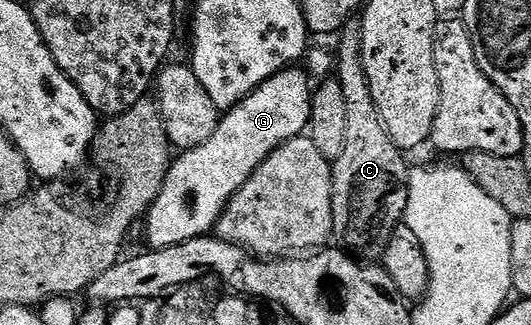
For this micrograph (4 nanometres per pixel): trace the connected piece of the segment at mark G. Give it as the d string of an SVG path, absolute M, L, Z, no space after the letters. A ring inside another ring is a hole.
M301 68L281 70L271 76L271 80L255 88L255 92L251 92L239 104L220 115L215 132L211 132L208 140L190 150L180 151L170 161L167 180L163 180L163 188L143 222L145 238L149 241L148 249L162 250L168 246L183 244L187 240L206 237L216 227L221 213L225 211L235 192L239 192L239 188L247 184L259 164L267 160L267 156L271 156L275 148L279 148L287 140L302 137L308 131L314 87L311 85L310 75L304 69L297 69Z

